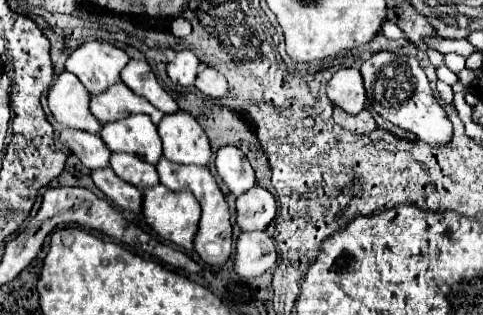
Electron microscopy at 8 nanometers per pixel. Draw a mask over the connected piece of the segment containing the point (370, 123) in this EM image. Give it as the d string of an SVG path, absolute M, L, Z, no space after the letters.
M334 107L332 117L342 129L346 129L350 133L372 133L376 129L376 121L374 121L374 117L372 117L372 113L368 109L364 109L358 115L348 115L340 107Z

